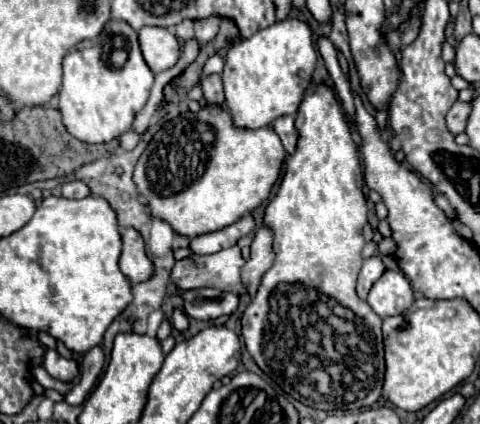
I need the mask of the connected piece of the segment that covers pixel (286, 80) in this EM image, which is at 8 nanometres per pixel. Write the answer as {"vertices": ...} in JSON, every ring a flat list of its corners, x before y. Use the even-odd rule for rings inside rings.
{"vertices":[[298,18,276,22,252,38,238,40,226,54,222,84,226,106,236,128,266,128,280,116,296,114,304,92,310,86,316,66,312,30]]}

